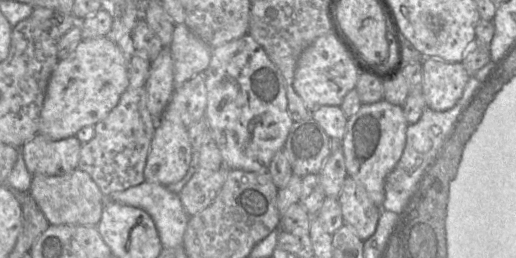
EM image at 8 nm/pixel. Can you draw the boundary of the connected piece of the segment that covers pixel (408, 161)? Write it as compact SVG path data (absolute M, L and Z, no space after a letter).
M474 76L470 77L464 87L461 97L453 107L444 111L435 111L425 107L420 119L414 124L408 125L403 153L395 167L385 179L384 201L381 206L382 210L392 211L397 214L400 212L422 170L435 154L441 141L450 130L455 117L478 84L478 79Z

